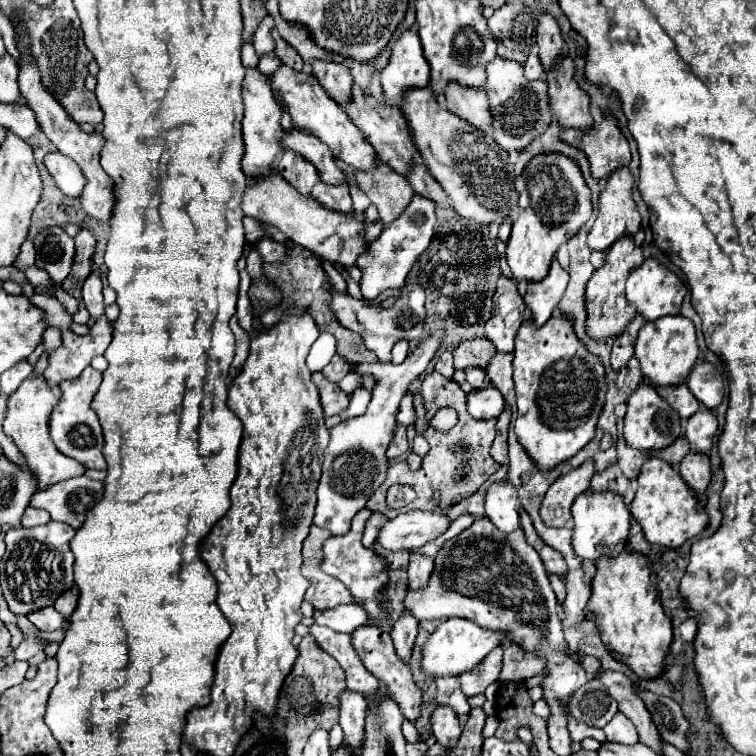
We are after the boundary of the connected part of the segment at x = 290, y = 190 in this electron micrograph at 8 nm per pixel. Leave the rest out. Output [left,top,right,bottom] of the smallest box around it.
[243,171,367,267]

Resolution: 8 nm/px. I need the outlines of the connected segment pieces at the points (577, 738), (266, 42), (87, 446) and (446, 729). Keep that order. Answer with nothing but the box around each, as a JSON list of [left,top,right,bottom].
[[565,705,607,747],[255,15,273,55],[49,367,105,469],[431,705,461,749]]

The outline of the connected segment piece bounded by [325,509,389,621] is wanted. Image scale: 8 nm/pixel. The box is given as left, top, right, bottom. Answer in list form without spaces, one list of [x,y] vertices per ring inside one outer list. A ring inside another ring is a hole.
[[[361,509],[353,523],[351,523],[351,529],[347,535],[343,537],[331,537],[325,547],[327,547],[327,573],[337,577],[339,581],[345,583],[345,587],[351,591],[351,595],[357,599],[357,603],[363,603],[367,615],[371,619],[377,619],[377,621],[385,621],[387,617],[387,611],[385,611],[385,603],[381,601],[383,597],[383,589],[385,585],[389,583],[389,577],[383,569],[383,557],[375,555],[373,551],[365,549],[361,545],[361,537],[363,537],[363,529],[365,529],[365,523],[367,519],[373,515],[373,511],[369,509]]]

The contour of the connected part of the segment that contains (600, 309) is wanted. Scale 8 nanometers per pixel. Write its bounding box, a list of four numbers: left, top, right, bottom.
[585,237,645,343]

